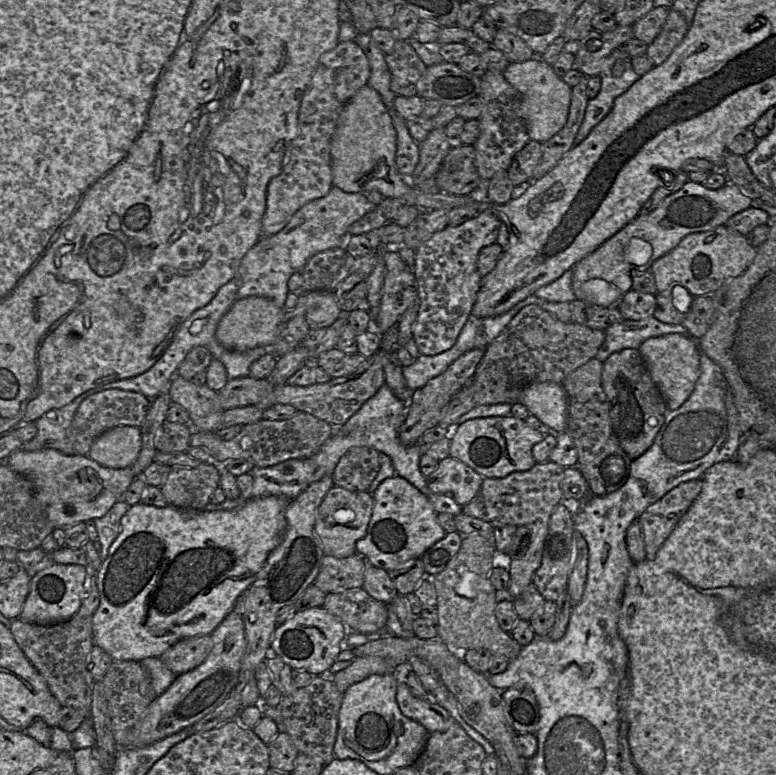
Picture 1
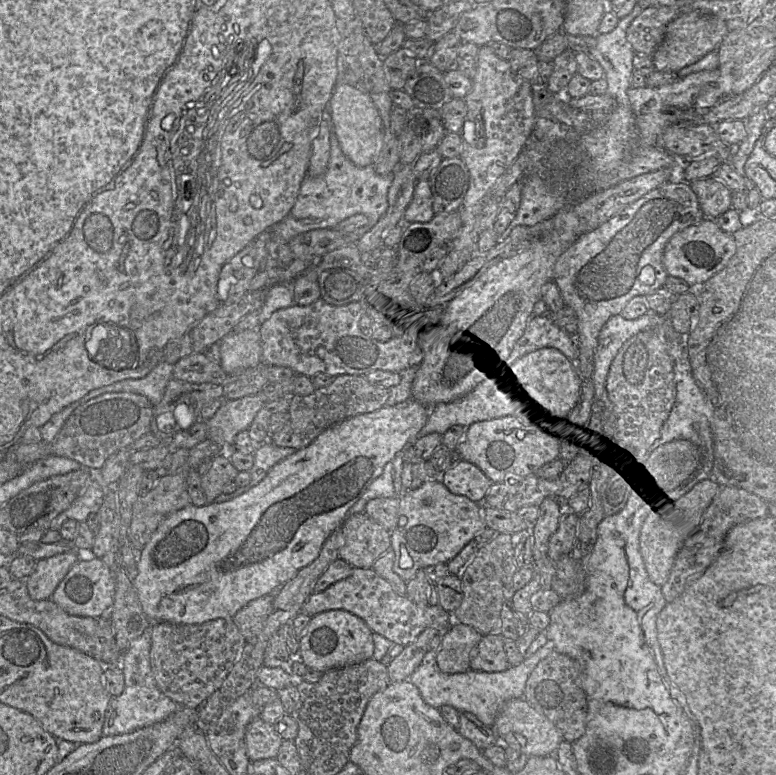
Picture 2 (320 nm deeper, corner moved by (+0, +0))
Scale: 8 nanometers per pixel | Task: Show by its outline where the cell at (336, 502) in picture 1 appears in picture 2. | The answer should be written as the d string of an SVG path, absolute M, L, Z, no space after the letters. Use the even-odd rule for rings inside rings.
M365 512L350 514L341 526L344 543L339 557L355 568L373 568L375 561L391 548L391 532Z

